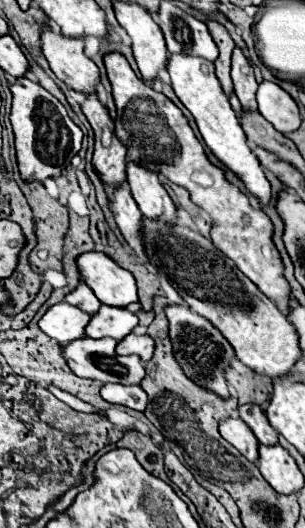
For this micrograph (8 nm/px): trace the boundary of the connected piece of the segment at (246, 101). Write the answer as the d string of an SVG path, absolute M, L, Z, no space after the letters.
M236 46L234 56L232 56L232 82L236 88L236 96L242 106L248 110L256 110L256 80L254 80L254 70L242 50Z

